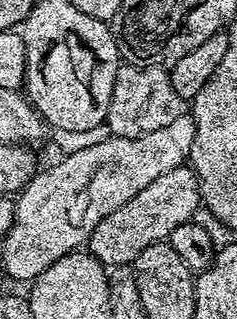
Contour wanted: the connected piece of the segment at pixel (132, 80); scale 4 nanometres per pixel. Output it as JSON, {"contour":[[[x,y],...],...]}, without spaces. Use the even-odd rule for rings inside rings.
{"contour":[[[120,63],[105,121],[110,135],[141,138],[145,134],[153,134],[153,130],[161,130],[161,126],[169,126],[173,118],[184,115],[184,112],[185,101],[179,97],[177,90],[173,90],[168,69]]]}

